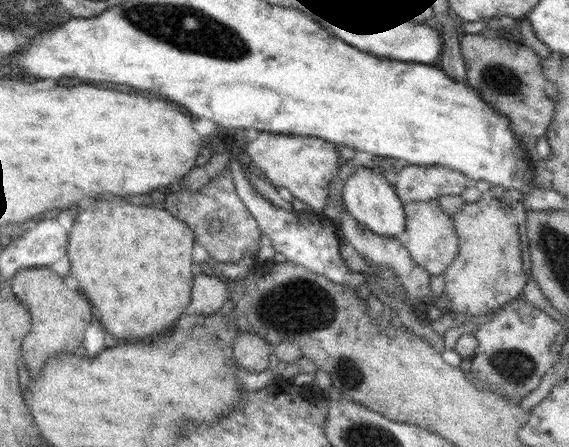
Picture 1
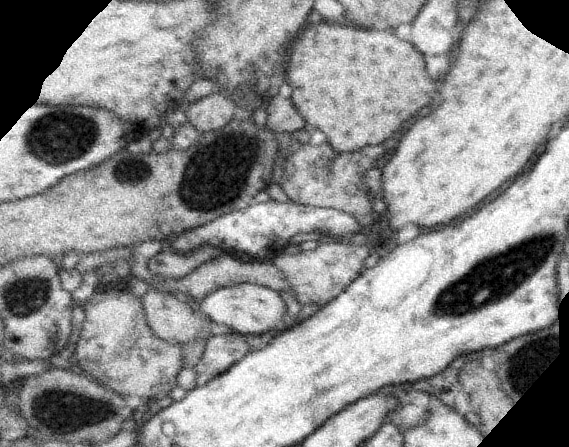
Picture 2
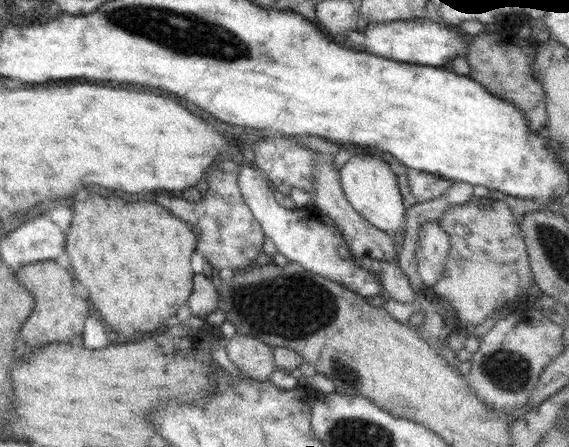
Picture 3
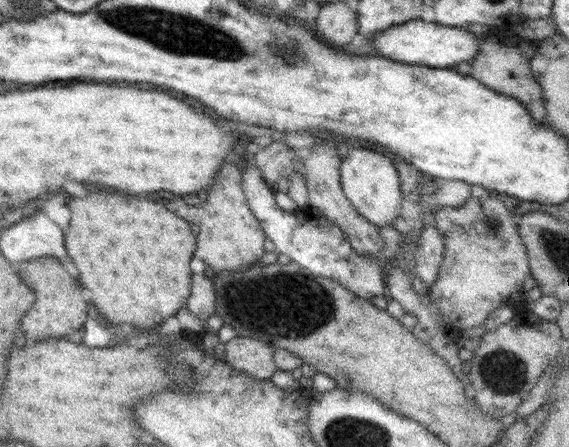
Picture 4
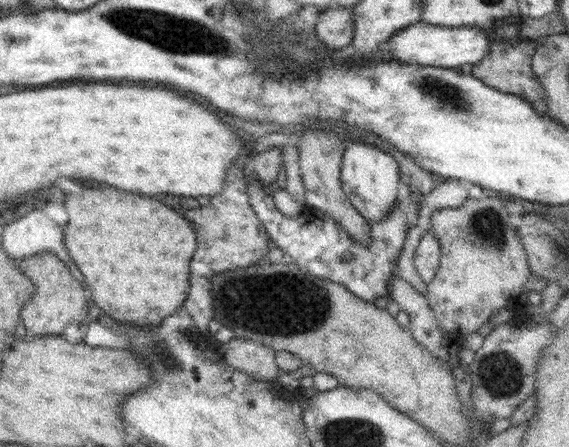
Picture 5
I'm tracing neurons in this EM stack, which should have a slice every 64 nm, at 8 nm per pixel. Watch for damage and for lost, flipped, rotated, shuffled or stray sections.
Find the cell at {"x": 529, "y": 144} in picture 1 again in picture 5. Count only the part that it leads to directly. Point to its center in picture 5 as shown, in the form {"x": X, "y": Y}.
{"x": 508, "y": 68}

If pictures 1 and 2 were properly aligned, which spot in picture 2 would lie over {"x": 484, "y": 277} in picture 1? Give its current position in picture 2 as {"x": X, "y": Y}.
{"x": 112, "y": 337}

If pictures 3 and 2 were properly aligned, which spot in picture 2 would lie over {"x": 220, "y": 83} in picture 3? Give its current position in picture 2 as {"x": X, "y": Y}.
{"x": 432, "y": 269}

